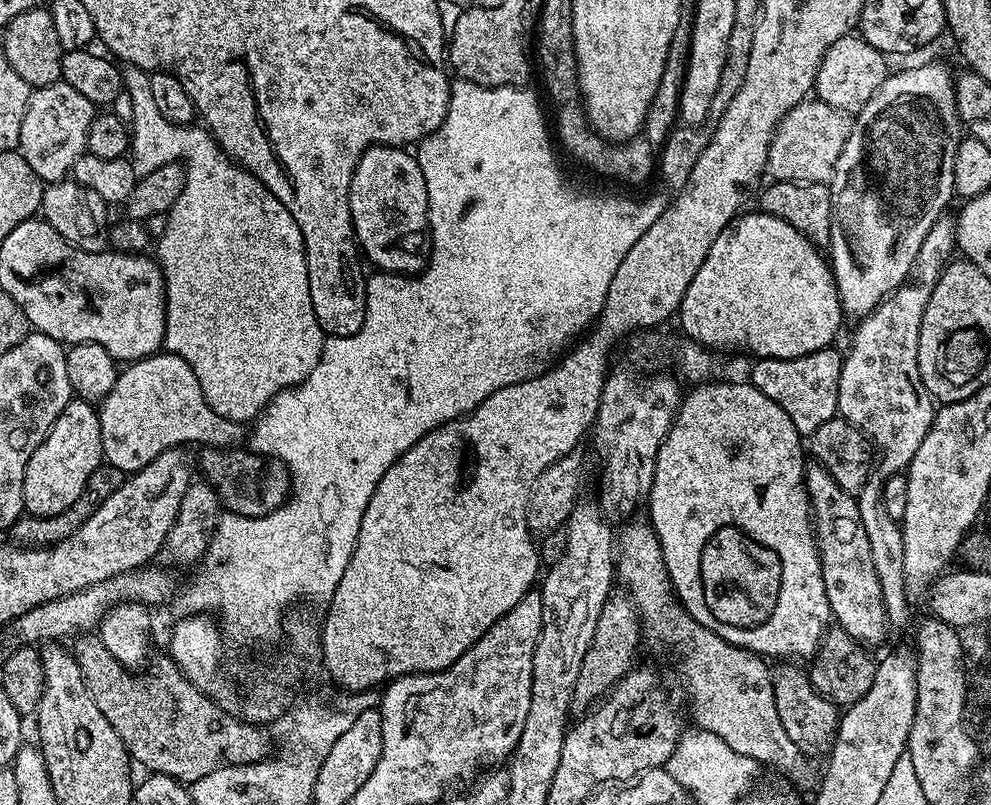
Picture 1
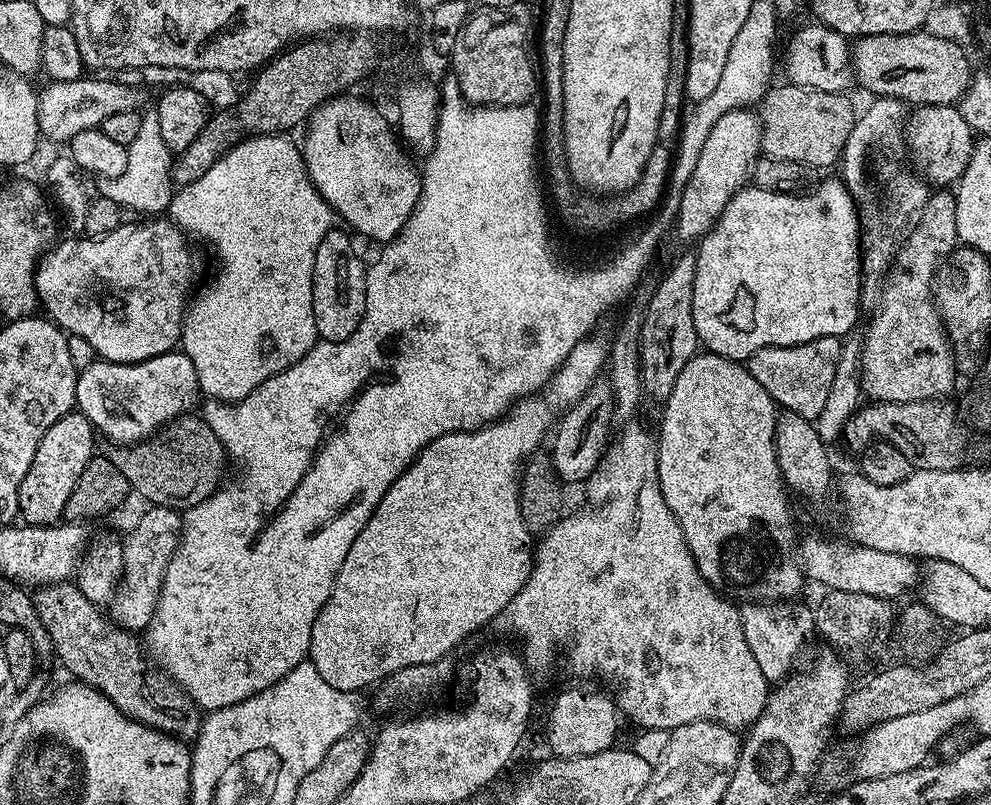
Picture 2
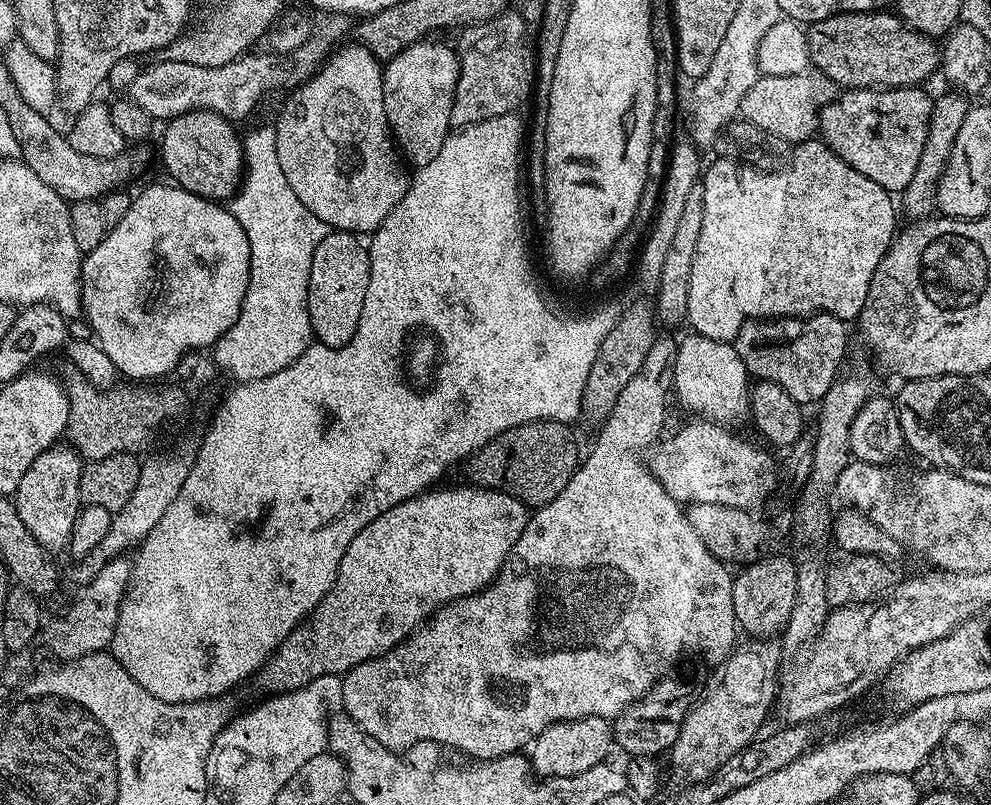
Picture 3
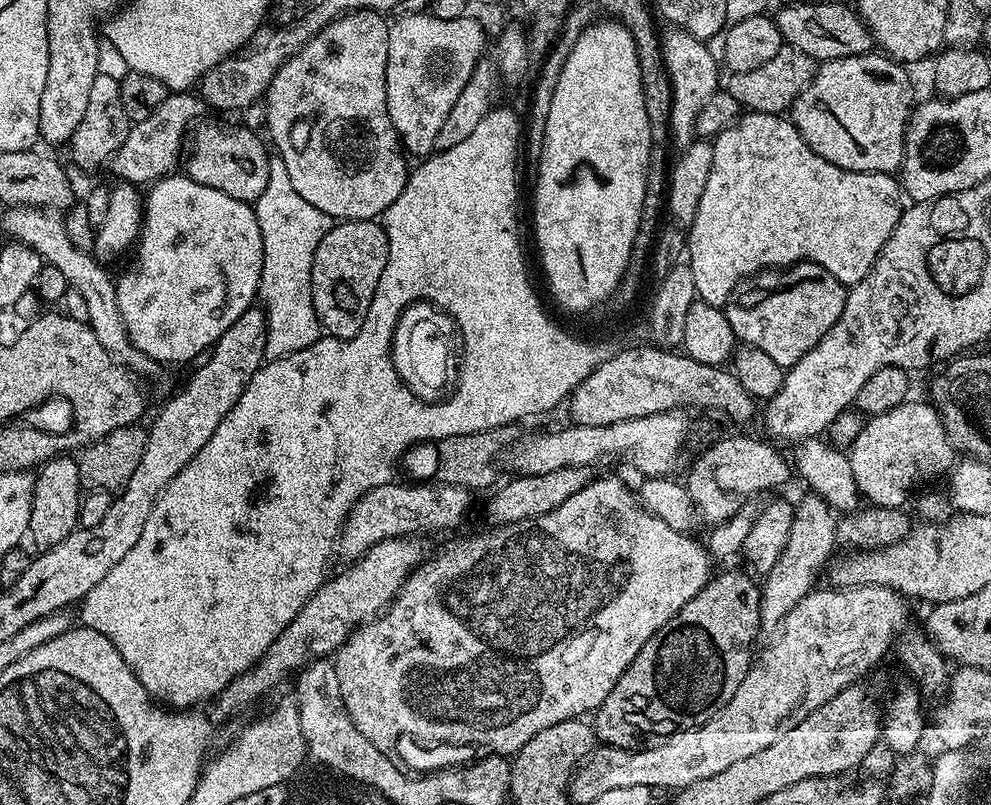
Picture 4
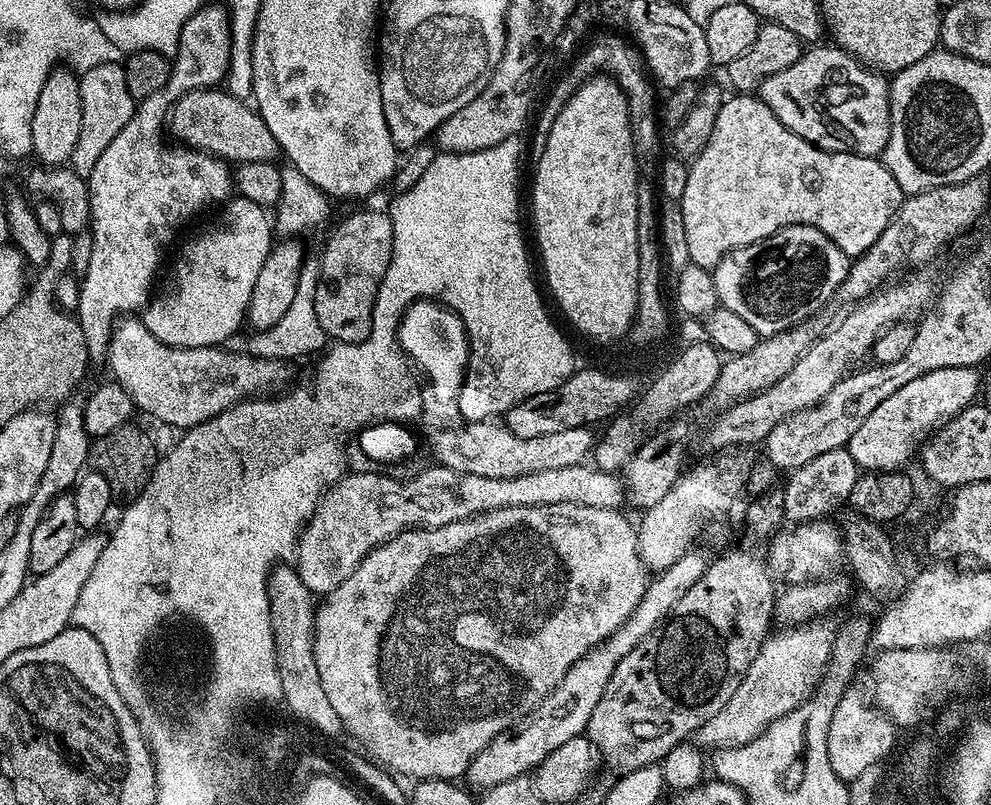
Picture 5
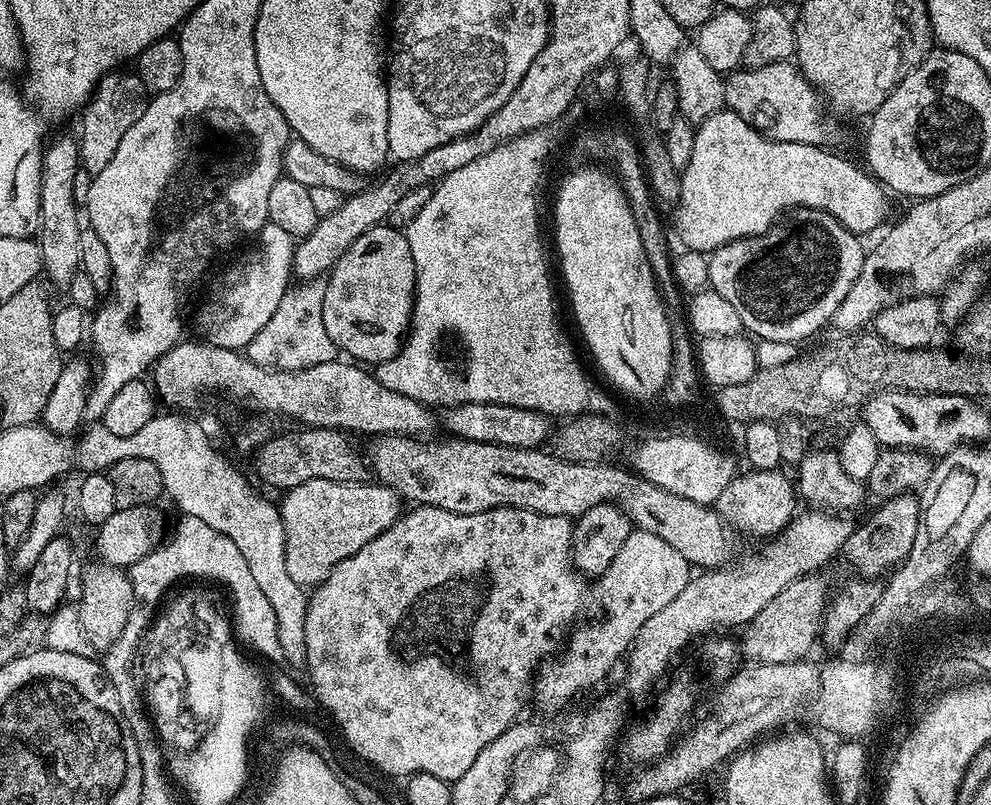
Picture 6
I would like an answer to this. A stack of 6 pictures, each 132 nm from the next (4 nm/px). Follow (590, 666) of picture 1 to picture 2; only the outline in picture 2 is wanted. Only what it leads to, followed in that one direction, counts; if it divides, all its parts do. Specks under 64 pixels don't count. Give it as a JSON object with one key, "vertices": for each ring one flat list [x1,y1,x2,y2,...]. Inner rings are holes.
{"vertices":[[568,688,557,694,556,701,548,712,548,744,552,747,553,757,589,756,605,752,617,743,616,731,620,728,621,717,618,715,616,701,607,691,596,688]]}

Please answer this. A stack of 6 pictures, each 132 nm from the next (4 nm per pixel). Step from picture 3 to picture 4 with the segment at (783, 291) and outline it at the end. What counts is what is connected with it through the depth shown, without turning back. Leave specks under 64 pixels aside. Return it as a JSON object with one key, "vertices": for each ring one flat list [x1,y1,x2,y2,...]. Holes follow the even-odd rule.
{"vertices":[[745,111,727,128,715,133,711,145,714,150,714,166,710,166,710,178,706,182,706,190,702,190,702,202,698,202,698,214,694,222,686,229,686,252,689,257,692,255,690,263,699,303,723,309,728,303,728,297,732,295,741,280,755,277,757,273,767,269,779,269,781,266,791,266,801,261,819,264,830,274,834,274,834,278,838,278,838,282,845,286,857,284,862,282,862,278,866,278,882,246,890,238,902,211,902,203,900,204,902,188,895,175,887,172,851,172,834,166,834,162,826,162,826,158,819,156,804,141,791,119,774,112]]}

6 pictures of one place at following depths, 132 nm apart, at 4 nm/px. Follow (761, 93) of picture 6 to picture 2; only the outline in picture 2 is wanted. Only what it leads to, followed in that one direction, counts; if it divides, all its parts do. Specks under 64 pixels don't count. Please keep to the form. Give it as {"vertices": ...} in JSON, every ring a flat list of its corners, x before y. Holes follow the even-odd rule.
{"vertices":[[926,104,911,113,906,128,906,140,910,145,910,156,924,168,936,167,937,185,948,186,959,181,966,166,970,166,970,154,974,143,972,128,960,116,959,107,951,104]]}

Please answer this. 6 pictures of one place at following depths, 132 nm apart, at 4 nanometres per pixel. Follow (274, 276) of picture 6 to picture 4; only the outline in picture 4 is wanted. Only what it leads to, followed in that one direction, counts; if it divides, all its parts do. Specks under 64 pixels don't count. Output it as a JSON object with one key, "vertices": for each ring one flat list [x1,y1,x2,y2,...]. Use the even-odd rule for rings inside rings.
{"vertices":[[187,174,178,175,157,180,147,189,148,196,146,192,142,200,140,235,134,245,136,261,115,281,116,308,130,342,161,365,203,357,242,313,253,307,264,261,262,230,258,230,255,207,247,200,222,194,222,190,202,186]]}

